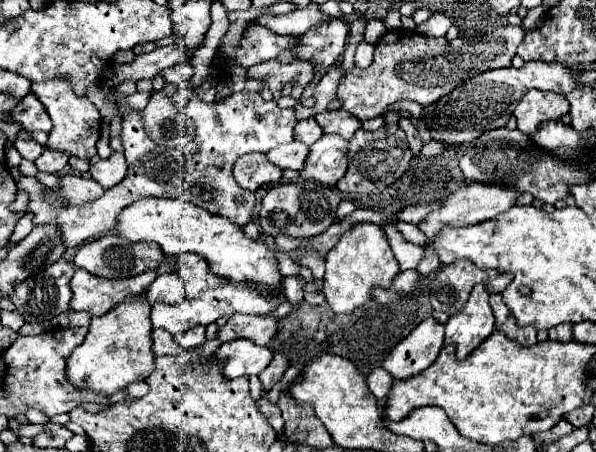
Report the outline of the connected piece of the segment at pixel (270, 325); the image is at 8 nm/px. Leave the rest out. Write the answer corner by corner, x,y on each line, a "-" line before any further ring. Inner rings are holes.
234,313
228,323
218,331
220,341
234,341
234,339
252,339
258,345
266,345
278,333
280,319
268,315
248,315
248,313

